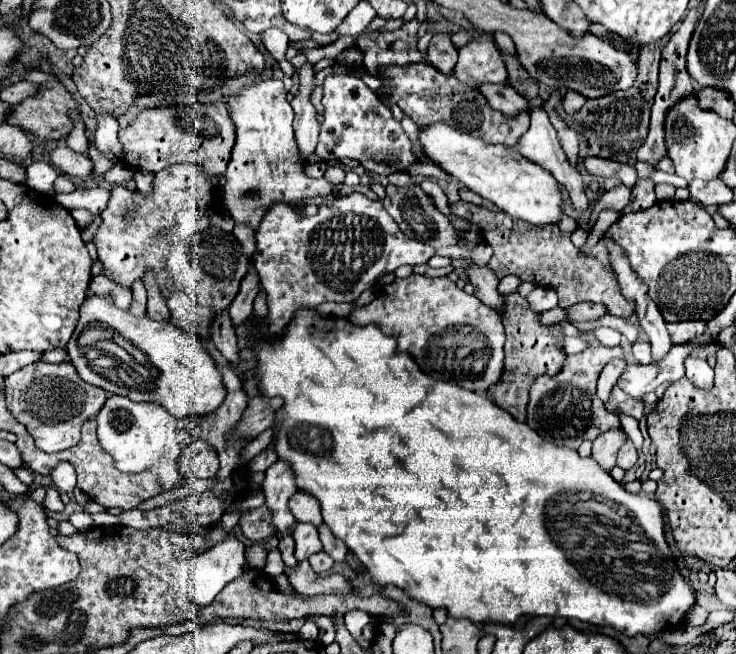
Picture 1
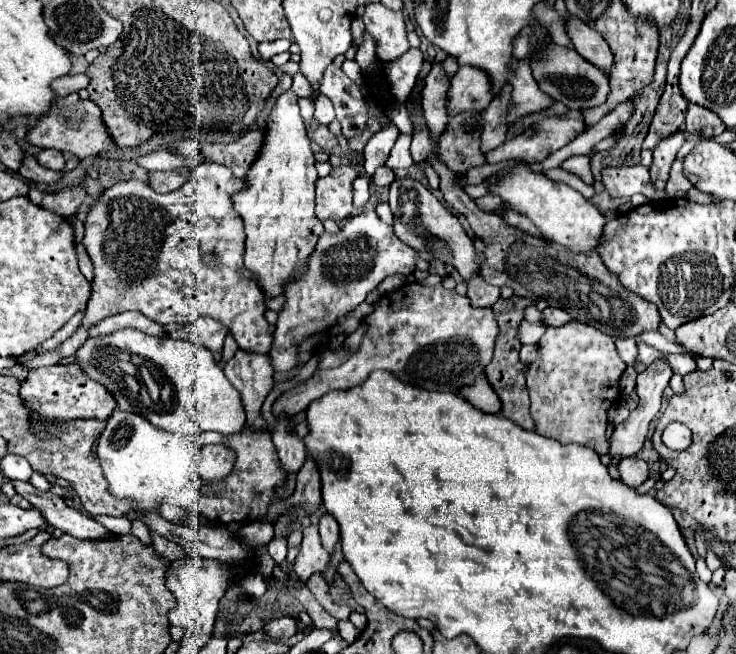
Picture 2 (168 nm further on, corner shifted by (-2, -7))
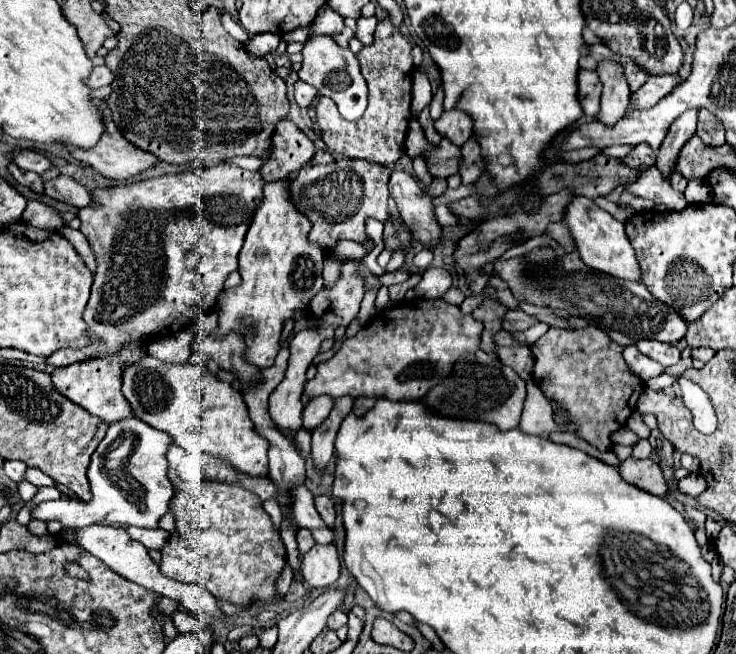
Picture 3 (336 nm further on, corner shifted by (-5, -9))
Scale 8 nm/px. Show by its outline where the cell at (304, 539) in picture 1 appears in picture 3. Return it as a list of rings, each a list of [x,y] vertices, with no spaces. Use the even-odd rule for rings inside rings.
[[[315,544],[301,564],[301,576],[311,588],[329,588],[339,578],[339,554],[333,544]]]

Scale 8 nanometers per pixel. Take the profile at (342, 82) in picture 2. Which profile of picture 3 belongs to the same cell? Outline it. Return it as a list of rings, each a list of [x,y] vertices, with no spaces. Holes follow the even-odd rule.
[[[311,36],[305,42],[301,54],[303,54],[301,62],[303,68],[299,70],[299,78],[317,88],[319,94],[331,98],[345,120],[357,122],[367,108],[367,84],[359,72],[359,62],[355,54],[349,48],[341,48],[333,38],[311,38]]]

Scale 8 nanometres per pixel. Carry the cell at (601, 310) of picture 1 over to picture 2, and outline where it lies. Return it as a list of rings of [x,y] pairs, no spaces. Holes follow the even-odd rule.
[[[548,306],[548,308],[542,310],[542,322],[544,322],[546,326],[562,326],[562,324],[566,324],[568,320],[570,320],[570,314],[564,312],[564,310],[560,310],[560,308]]]

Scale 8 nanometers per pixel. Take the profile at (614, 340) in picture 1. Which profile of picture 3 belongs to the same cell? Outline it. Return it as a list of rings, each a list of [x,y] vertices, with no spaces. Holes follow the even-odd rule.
[[[627,346],[627,348],[623,350],[623,358],[625,358],[629,370],[631,370],[635,376],[639,376],[641,380],[649,380],[649,378],[653,378],[653,376],[659,376],[659,374],[665,370],[665,368],[659,366],[655,360],[647,358],[645,354],[641,354],[641,352],[637,350],[637,346]]]

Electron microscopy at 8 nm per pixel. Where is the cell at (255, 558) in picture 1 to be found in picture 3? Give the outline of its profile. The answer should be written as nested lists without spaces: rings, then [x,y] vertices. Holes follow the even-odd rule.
[[[139,418],[119,420],[109,426],[105,438],[99,442],[91,464],[91,502],[41,502],[33,508],[31,518],[47,522],[61,522],[65,528],[81,528],[97,522],[117,522],[123,526],[159,528],[159,520],[169,512],[173,486],[167,478],[167,450],[173,438],[147,426]]]

